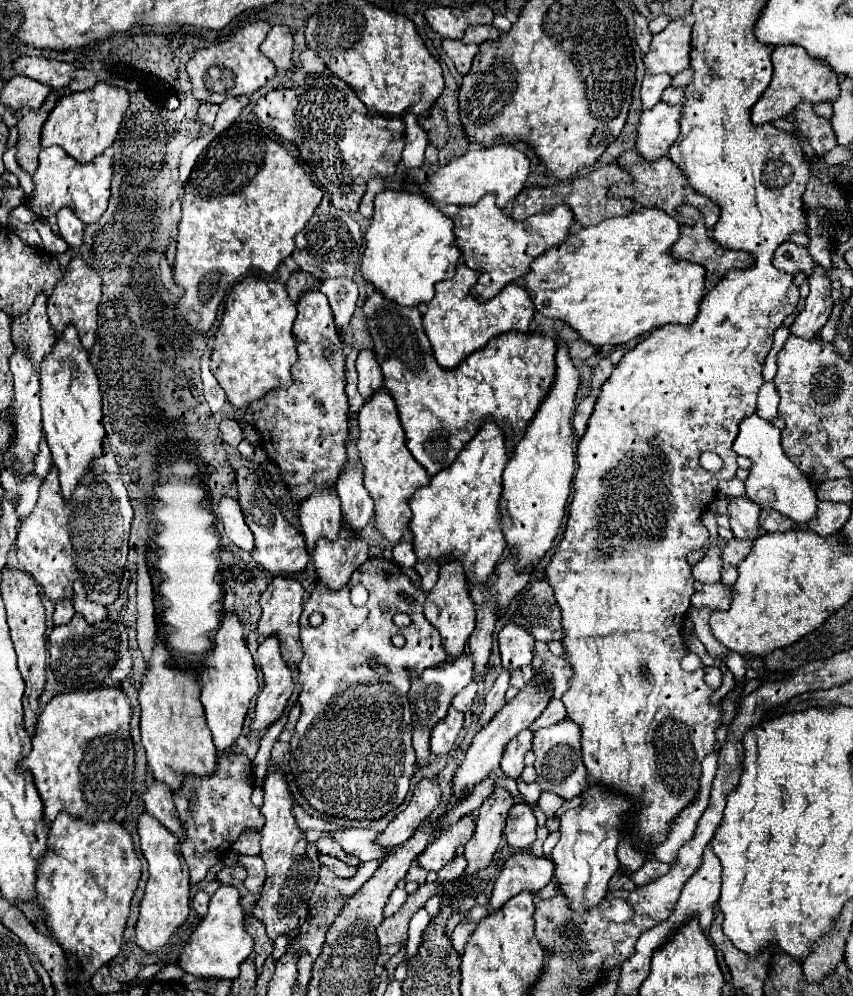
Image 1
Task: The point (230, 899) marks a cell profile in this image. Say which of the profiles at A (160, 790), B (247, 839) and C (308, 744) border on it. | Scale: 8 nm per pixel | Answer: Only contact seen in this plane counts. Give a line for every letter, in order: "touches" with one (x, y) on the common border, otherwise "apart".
A: apart
B: apart
C: apart

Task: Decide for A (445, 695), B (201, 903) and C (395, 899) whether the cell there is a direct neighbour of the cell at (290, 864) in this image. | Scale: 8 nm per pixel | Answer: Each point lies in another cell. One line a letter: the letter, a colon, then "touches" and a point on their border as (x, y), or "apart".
A: apart
B: apart
C: apart

